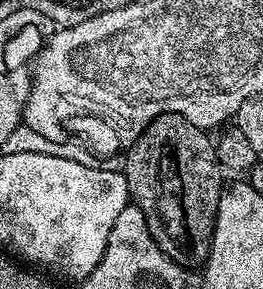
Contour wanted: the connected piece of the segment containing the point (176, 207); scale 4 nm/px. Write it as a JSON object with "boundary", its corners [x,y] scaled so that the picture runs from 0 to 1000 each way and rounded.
{"boundary":[[[635,401],[551,439],[540,471],[498,495],[494,519],[475,533],[494,696],[536,720],[536,734],[551,734],[567,803],[582,830],[597,830],[612,872],[627,872],[627,886],[643,886],[673,913],[715,927],[768,924],[787,903],[802,869],[802,820],[817,799],[817,751],[833,730],[833,685],[856,654],[844,616],[852,606],[817,540],[817,491],[802,474],[791,453],[707,422],[688,401]]]}

